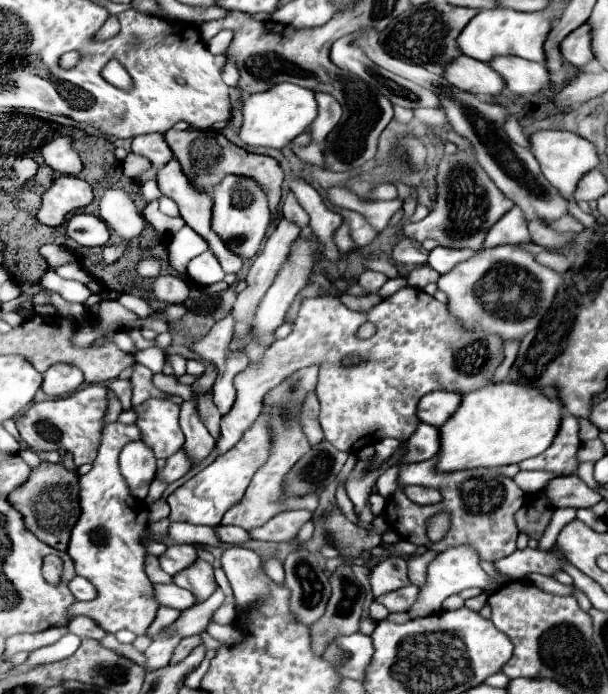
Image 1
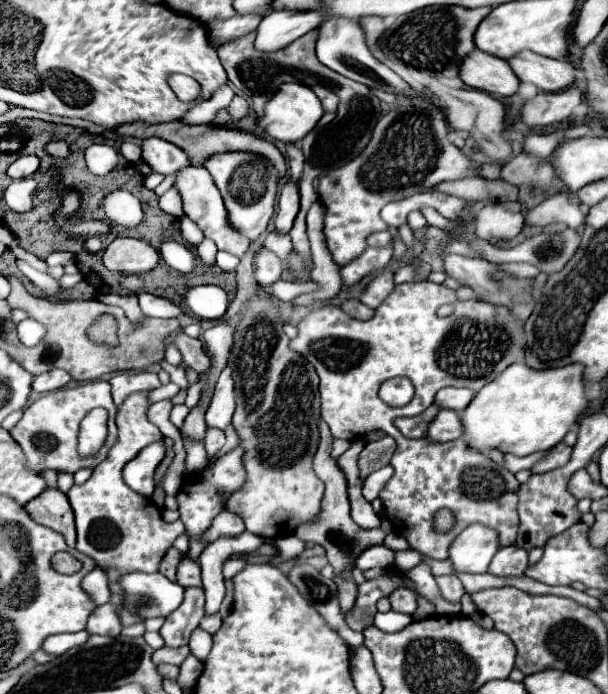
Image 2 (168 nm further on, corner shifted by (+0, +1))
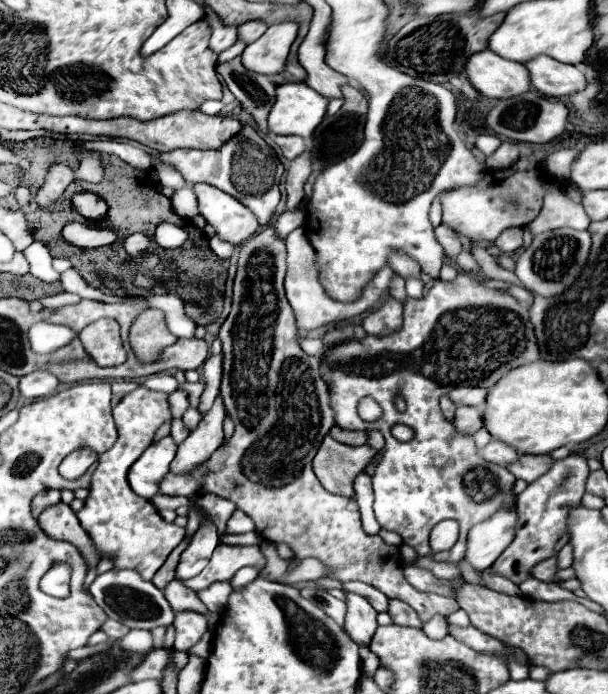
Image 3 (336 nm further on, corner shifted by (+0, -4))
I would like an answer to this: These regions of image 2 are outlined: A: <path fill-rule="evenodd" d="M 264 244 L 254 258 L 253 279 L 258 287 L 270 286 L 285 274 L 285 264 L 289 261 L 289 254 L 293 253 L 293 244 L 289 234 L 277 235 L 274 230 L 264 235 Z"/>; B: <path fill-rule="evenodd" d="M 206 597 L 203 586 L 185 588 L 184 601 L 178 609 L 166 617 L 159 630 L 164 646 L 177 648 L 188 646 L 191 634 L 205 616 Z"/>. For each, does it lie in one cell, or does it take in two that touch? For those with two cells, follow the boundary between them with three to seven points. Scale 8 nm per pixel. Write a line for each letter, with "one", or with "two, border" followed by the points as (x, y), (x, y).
A: two, border (262, 247), (268, 248), (285, 263)
B: one

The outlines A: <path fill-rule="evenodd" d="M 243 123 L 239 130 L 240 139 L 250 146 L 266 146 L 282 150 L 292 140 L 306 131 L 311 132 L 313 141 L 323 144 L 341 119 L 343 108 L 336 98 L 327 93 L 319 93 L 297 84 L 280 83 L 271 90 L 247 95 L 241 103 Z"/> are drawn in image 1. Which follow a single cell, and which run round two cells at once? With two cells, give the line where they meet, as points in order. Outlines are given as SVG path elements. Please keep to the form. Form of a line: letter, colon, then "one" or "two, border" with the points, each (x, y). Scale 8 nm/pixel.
A: two, border (316, 92), (314, 96), (317, 102), (318, 113), (309, 126), (309, 130)

